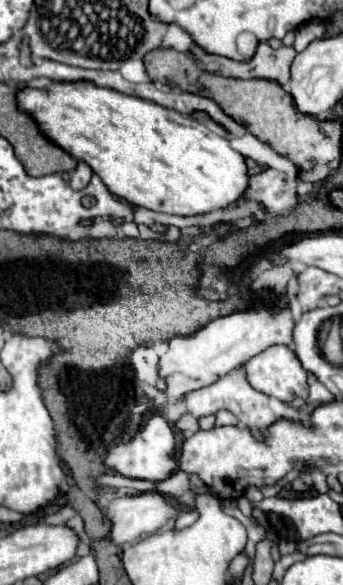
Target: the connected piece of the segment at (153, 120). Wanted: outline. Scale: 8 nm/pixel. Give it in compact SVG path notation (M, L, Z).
M87 81L53 83L47 89L25 87L19 91L19 109L35 113L39 127L47 133L47 137L51 137L51 141L55 141L55 145L71 153L77 161L85 161L111 189L111 193L135 207L189 217L245 203L249 187L245 157L237 153L221 133L211 131L191 115L183 115L147 99L97 87Z

